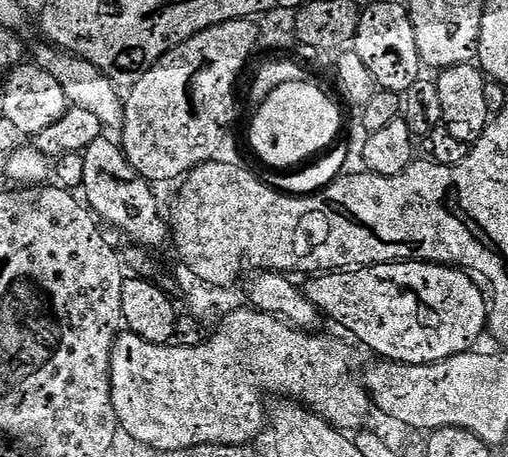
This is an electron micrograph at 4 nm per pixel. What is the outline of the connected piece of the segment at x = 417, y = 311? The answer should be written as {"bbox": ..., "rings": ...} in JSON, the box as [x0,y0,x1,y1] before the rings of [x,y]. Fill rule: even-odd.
{"bbox":[305,260,489,364],"rings":[[[400,260],[394,264],[372,264],[370,266],[360,266],[350,270],[336,270],[333,272],[324,272],[310,277],[311,280],[305,287],[305,295],[313,306],[318,308],[324,317],[327,316],[335,324],[340,324],[347,332],[352,332],[365,347],[371,352],[376,352],[376,357],[393,360],[397,364],[436,364],[442,360],[449,359],[450,356],[456,356],[462,352],[468,351],[471,344],[479,335],[484,335],[485,329],[489,324],[489,300],[483,297],[483,292],[474,284],[476,281],[462,268],[453,268],[446,264],[433,264],[421,260]]]}

